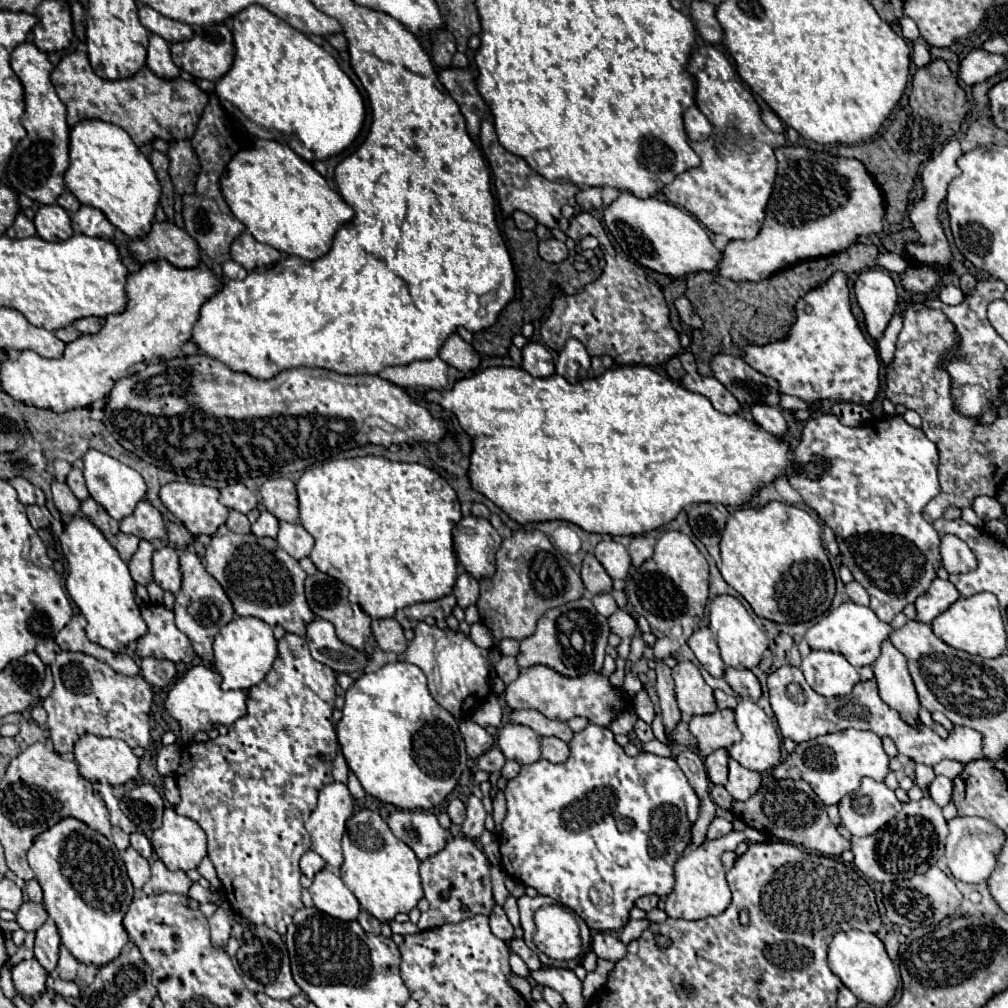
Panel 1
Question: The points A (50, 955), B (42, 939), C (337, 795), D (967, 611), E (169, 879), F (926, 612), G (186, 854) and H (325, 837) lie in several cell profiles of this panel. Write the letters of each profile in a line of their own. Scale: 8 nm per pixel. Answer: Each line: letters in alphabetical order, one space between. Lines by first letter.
A B
C H
D
E
F
G

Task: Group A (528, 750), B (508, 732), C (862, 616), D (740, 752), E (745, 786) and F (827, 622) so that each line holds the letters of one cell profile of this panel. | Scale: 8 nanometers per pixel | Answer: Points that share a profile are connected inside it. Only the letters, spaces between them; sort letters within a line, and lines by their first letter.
A B
C F
D
E

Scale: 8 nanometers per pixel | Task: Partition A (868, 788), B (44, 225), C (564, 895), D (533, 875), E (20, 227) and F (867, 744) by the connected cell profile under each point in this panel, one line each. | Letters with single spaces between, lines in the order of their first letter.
A
B
C D
E
F

